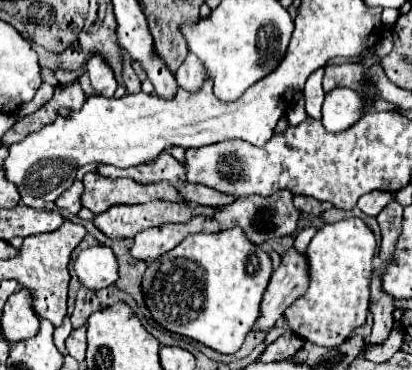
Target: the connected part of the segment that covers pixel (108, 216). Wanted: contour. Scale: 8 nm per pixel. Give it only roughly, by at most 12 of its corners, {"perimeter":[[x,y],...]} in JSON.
{"perimeter":[[199,204],[111,206],[93,224],[107,238],[133,238],[167,222],[211,216]]}

